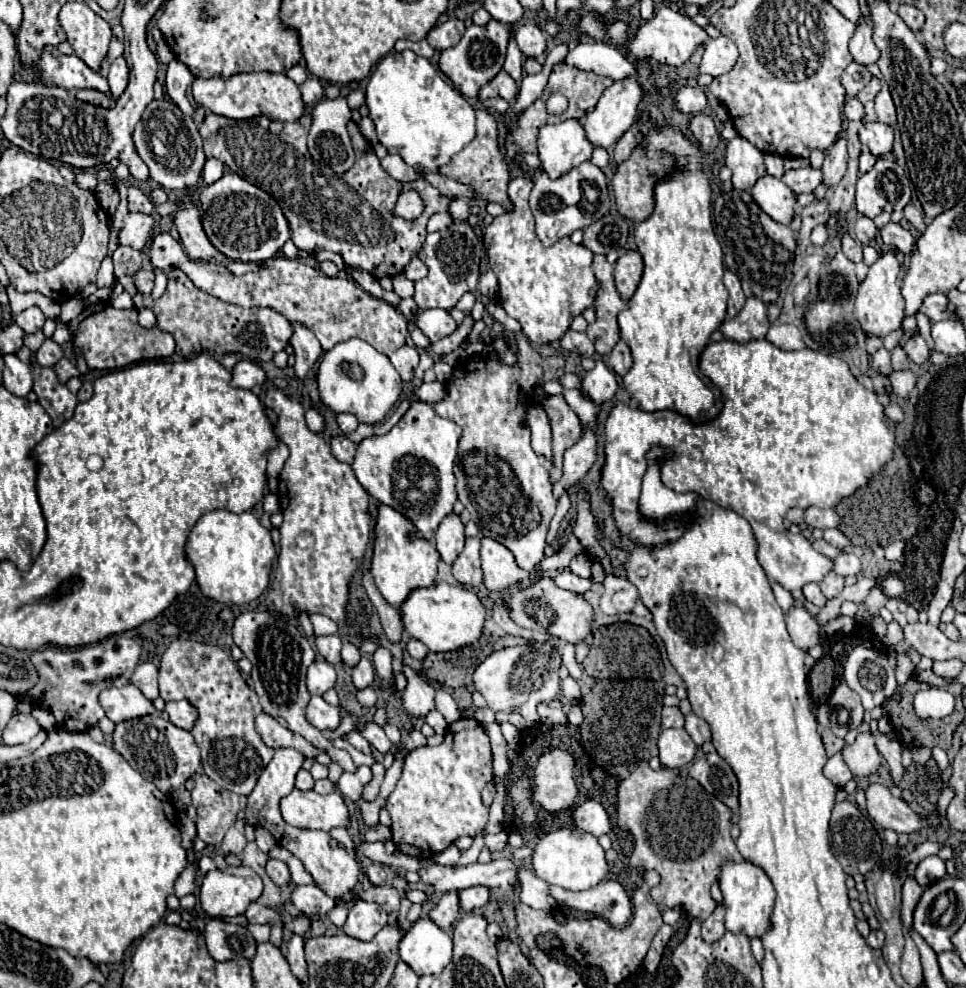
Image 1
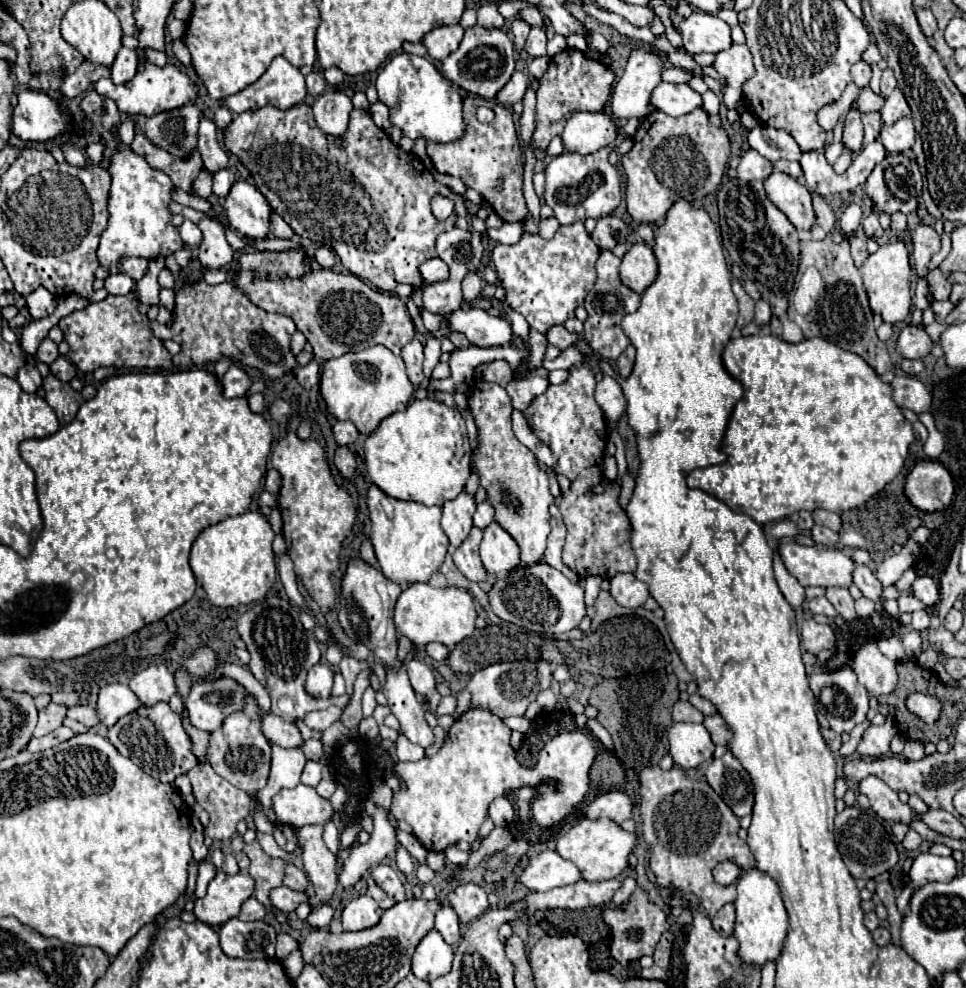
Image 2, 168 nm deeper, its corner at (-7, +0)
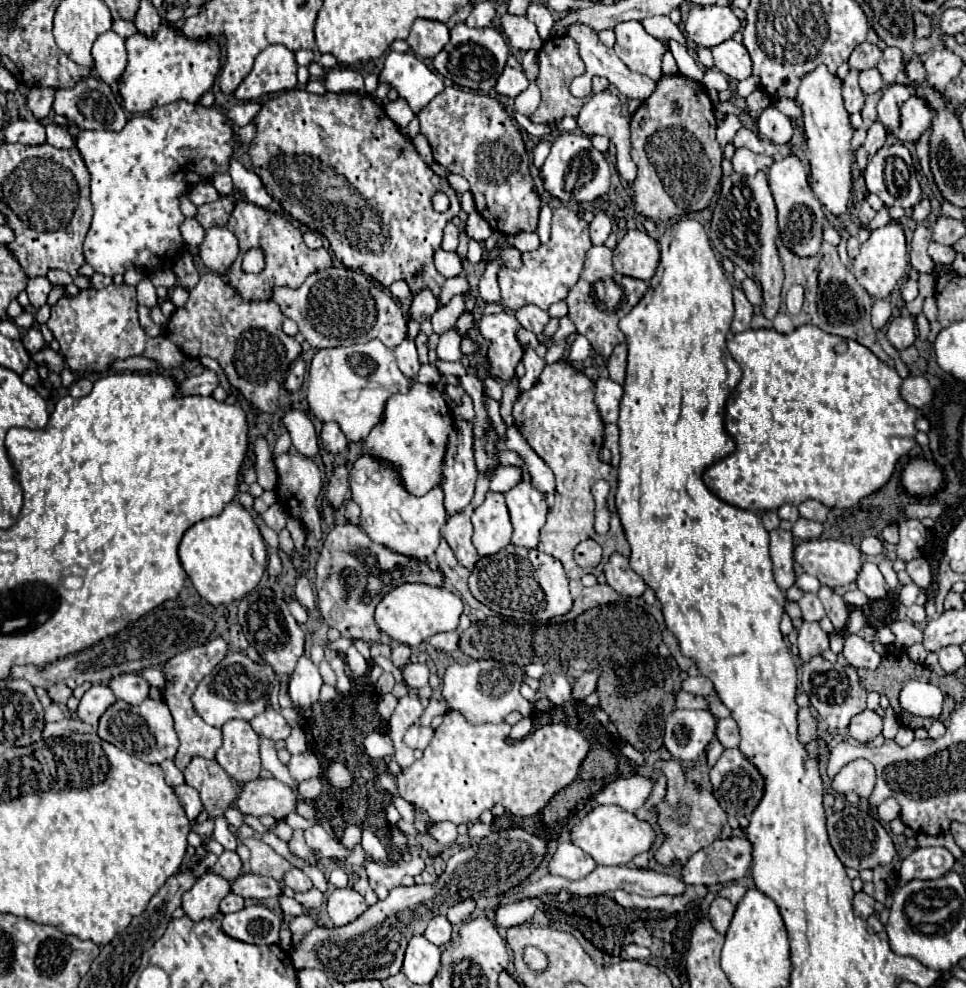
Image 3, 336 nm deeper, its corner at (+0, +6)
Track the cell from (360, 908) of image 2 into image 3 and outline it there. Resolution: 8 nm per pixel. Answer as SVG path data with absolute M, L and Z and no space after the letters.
M351 887L335 889L327 899L327 913L335 927L343 927L355 921L367 909L365 899Z

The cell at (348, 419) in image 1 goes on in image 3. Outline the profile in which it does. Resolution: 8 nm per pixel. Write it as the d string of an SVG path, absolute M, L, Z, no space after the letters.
M323 423L323 429L321 429L321 445L327 453L333 453L333 455L339 455L347 449L347 439L345 435L341 433L339 425L337 423Z

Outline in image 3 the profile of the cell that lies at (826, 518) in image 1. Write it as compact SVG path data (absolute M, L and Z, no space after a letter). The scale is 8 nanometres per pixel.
M803 501L803 503L799 505L799 513L801 513L801 517L805 517L805 519L823 523L825 517L827 517L827 507L825 507L823 503L819 503L819 501Z

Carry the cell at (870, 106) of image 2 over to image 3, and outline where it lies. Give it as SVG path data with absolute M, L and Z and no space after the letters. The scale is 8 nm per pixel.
M873 67L873 69L869 69L869 71L861 71L861 75L859 75L859 85L861 85L863 93L869 95L869 93L879 91L885 83L883 83L883 79L881 79L881 73Z

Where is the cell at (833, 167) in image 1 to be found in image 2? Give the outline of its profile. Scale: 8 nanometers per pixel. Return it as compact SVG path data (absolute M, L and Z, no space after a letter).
M856 107L846 115L844 131L842 131L842 143L848 153L858 153L862 147L862 115Z

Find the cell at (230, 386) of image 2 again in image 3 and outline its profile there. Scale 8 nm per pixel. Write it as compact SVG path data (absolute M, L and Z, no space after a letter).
M203 371L197 377L187 377L185 381L177 383L177 395L211 395L211 391L219 385L219 379L213 371Z

